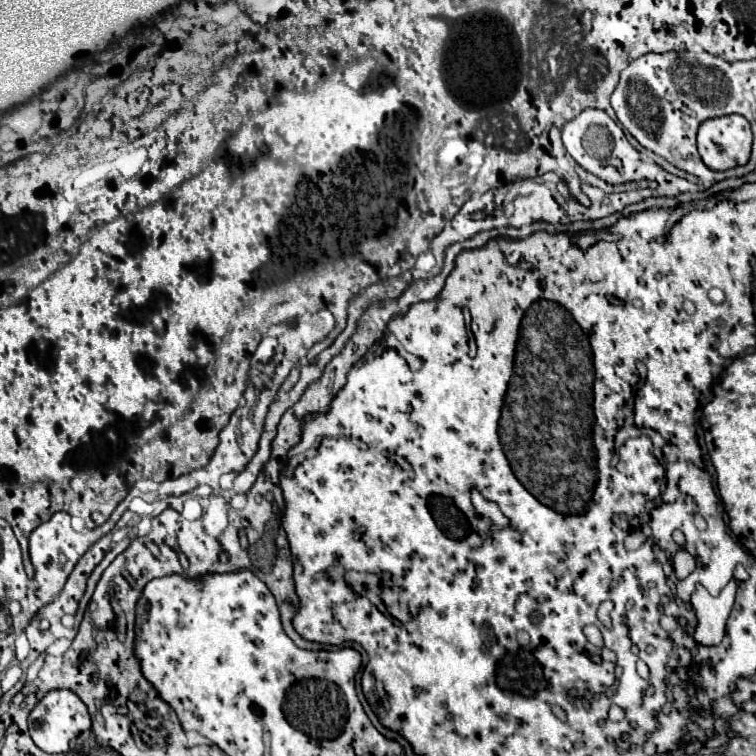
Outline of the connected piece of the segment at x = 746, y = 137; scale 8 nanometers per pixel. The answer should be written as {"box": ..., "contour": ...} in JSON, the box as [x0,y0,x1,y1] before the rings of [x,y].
{"box":[698,115,752,171],"contour":[[[742,115],[706,121],[698,129],[698,151],[704,163],[716,161],[716,171],[746,165],[752,151],[750,123]]]}

